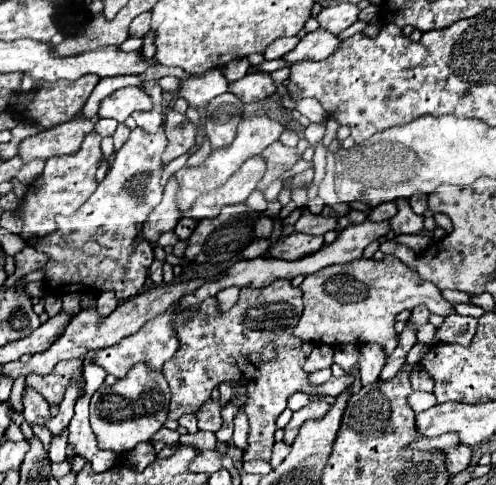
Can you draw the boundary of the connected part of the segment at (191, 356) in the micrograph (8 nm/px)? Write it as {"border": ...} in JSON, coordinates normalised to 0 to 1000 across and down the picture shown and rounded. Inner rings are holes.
{"border":[[[556,577],[552,586],[536,590],[536,594],[484,594],[484,614],[480,623],[460,639],[448,643],[440,639],[440,623],[435,614],[419,614],[411,619],[411,627],[403,627],[403,635],[395,635],[391,643],[363,643],[351,652],[351,685],[355,697],[363,705],[363,718],[355,722],[355,734],[347,734],[347,742],[339,742],[339,751],[331,751],[331,775],[343,792],[347,804],[347,825],[343,825],[343,845],[339,858],[347,866],[363,866],[367,854],[391,854],[399,849],[399,841],[423,825],[423,808],[448,792],[448,788],[480,788],[496,800],[496,833],[492,833],[492,854],[500,858],[500,924],[492,928],[492,953],[500,948],[532,948],[544,953],[548,944],[548,920],[552,920],[552,891],[556,891],[556,862],[569,854],[569,845],[581,833],[581,821],[597,808],[617,808],[629,816],[681,816],[690,804],[698,804],[718,775],[698,771],[690,779],[665,779],[661,788],[633,796],[621,788],[621,771],[613,767],[615,732],[607,722],[609,701],[597,693],[589,693],[589,676],[601,668],[601,656],[609,652],[609,602],[605,594],[593,594],[585,586],[585,577]],[[536,709],[552,709],[556,722],[556,738],[532,746],[528,738],[528,718]]]}

